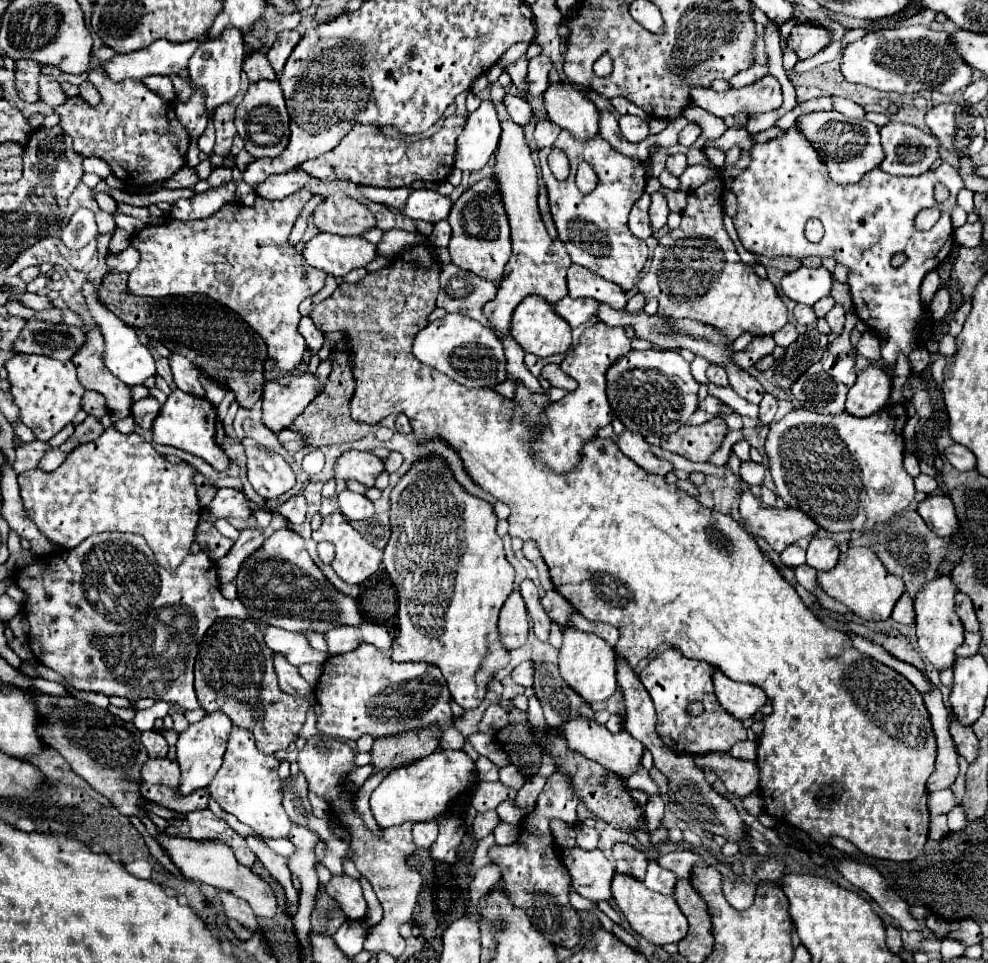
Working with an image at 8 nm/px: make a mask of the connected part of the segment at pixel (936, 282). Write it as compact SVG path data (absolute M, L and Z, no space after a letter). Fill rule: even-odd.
M933 270L933 272L929 272L927 276L925 276L925 280L923 280L923 290L921 290L921 294L923 294L923 302L929 306L929 302L933 300L933 296L935 296L935 292L939 290L939 286L941 286L941 280L939 280L939 274L937 274L937 270Z

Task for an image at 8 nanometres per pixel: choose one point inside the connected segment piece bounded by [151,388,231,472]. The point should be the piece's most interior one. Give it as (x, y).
(187, 422)

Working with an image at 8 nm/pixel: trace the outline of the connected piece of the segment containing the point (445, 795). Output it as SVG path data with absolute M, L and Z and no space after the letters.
M463 750L433 752L413 764L395 768L371 794L371 812L381 828L403 824L405 820L423 822L435 820L449 810L449 804L461 796L461 792L473 794L479 784L477 768L471 756Z

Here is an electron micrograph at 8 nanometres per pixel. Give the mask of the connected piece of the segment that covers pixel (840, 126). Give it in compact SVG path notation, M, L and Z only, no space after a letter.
M821 110L821 112L799 116L795 120L795 126L801 128L801 134L817 148L817 154L825 162L829 178L835 184L859 182L863 174L877 168L885 156L879 142L879 128L869 120L855 120L835 110L829 110L829 112Z

